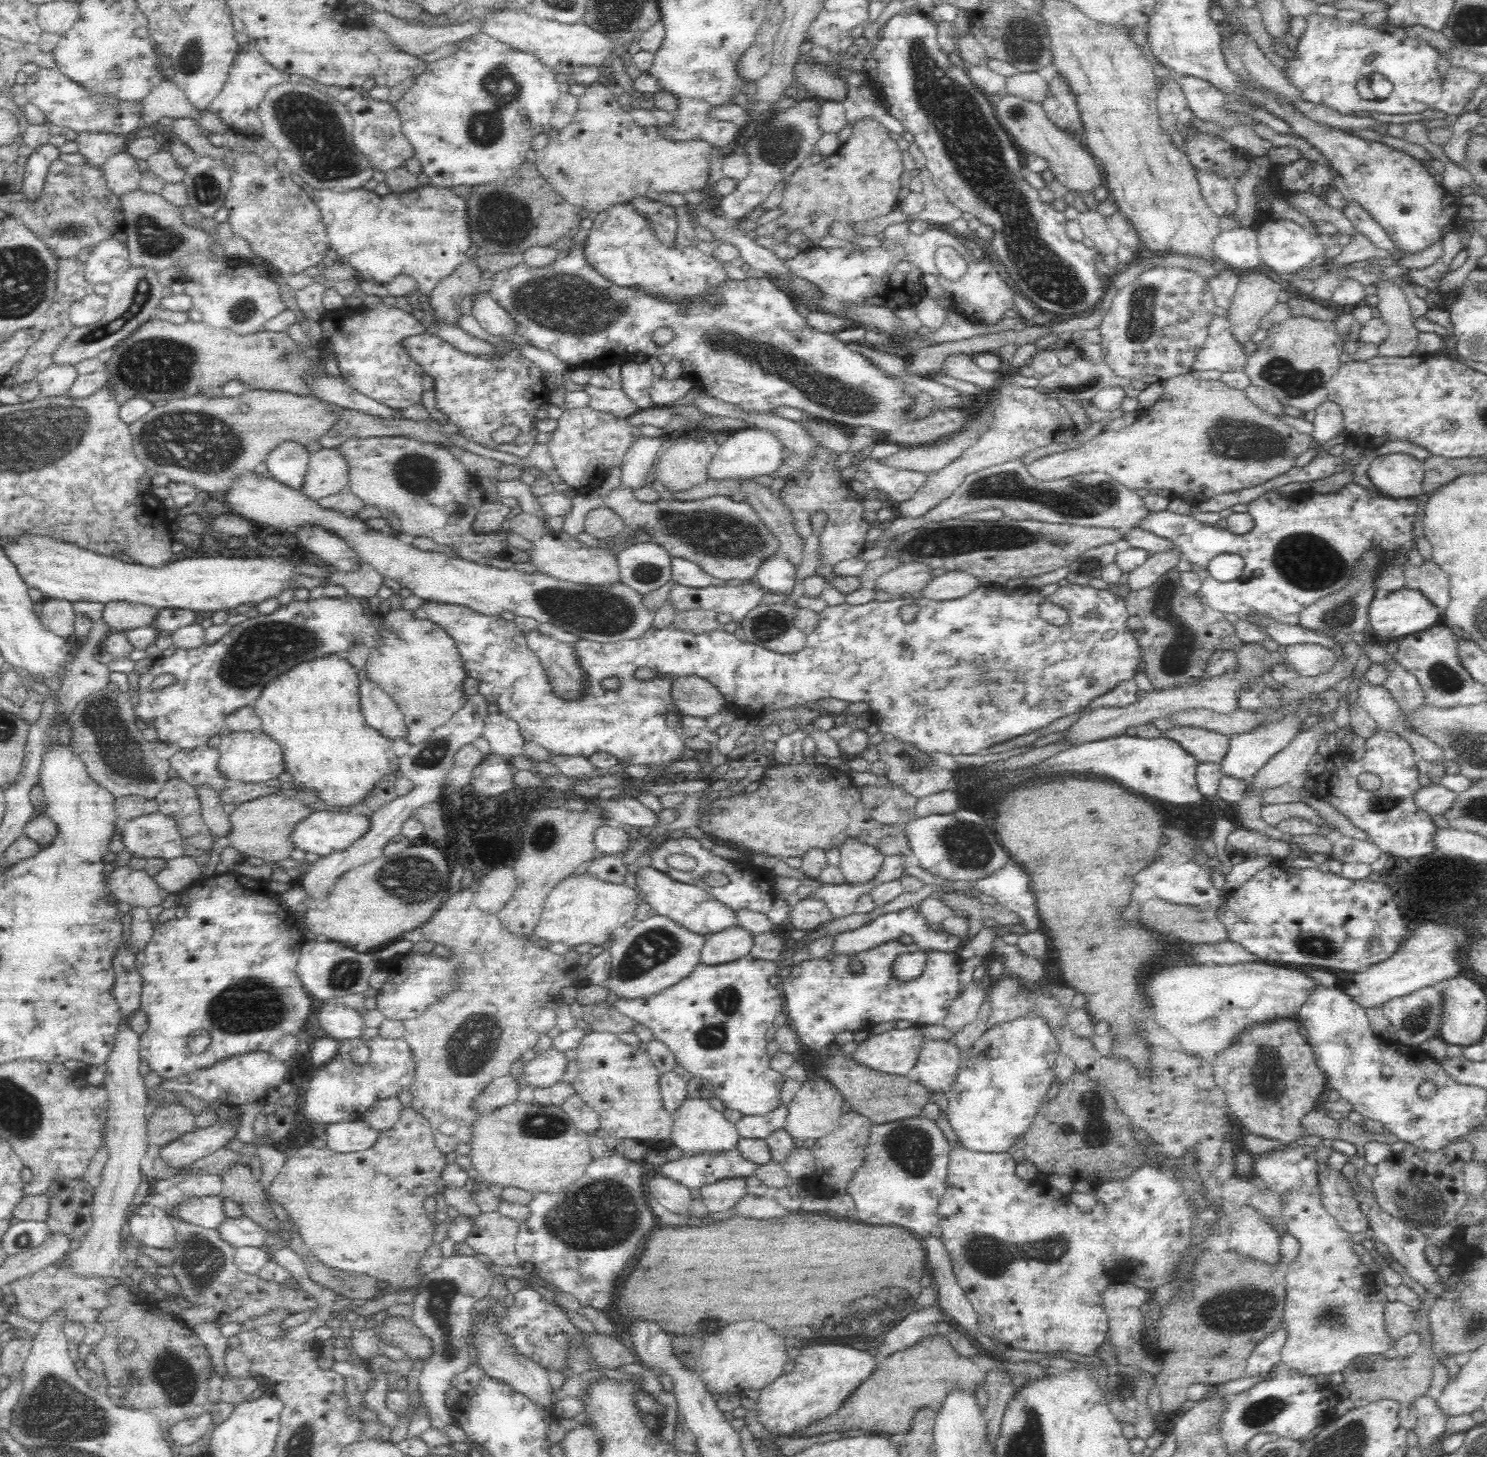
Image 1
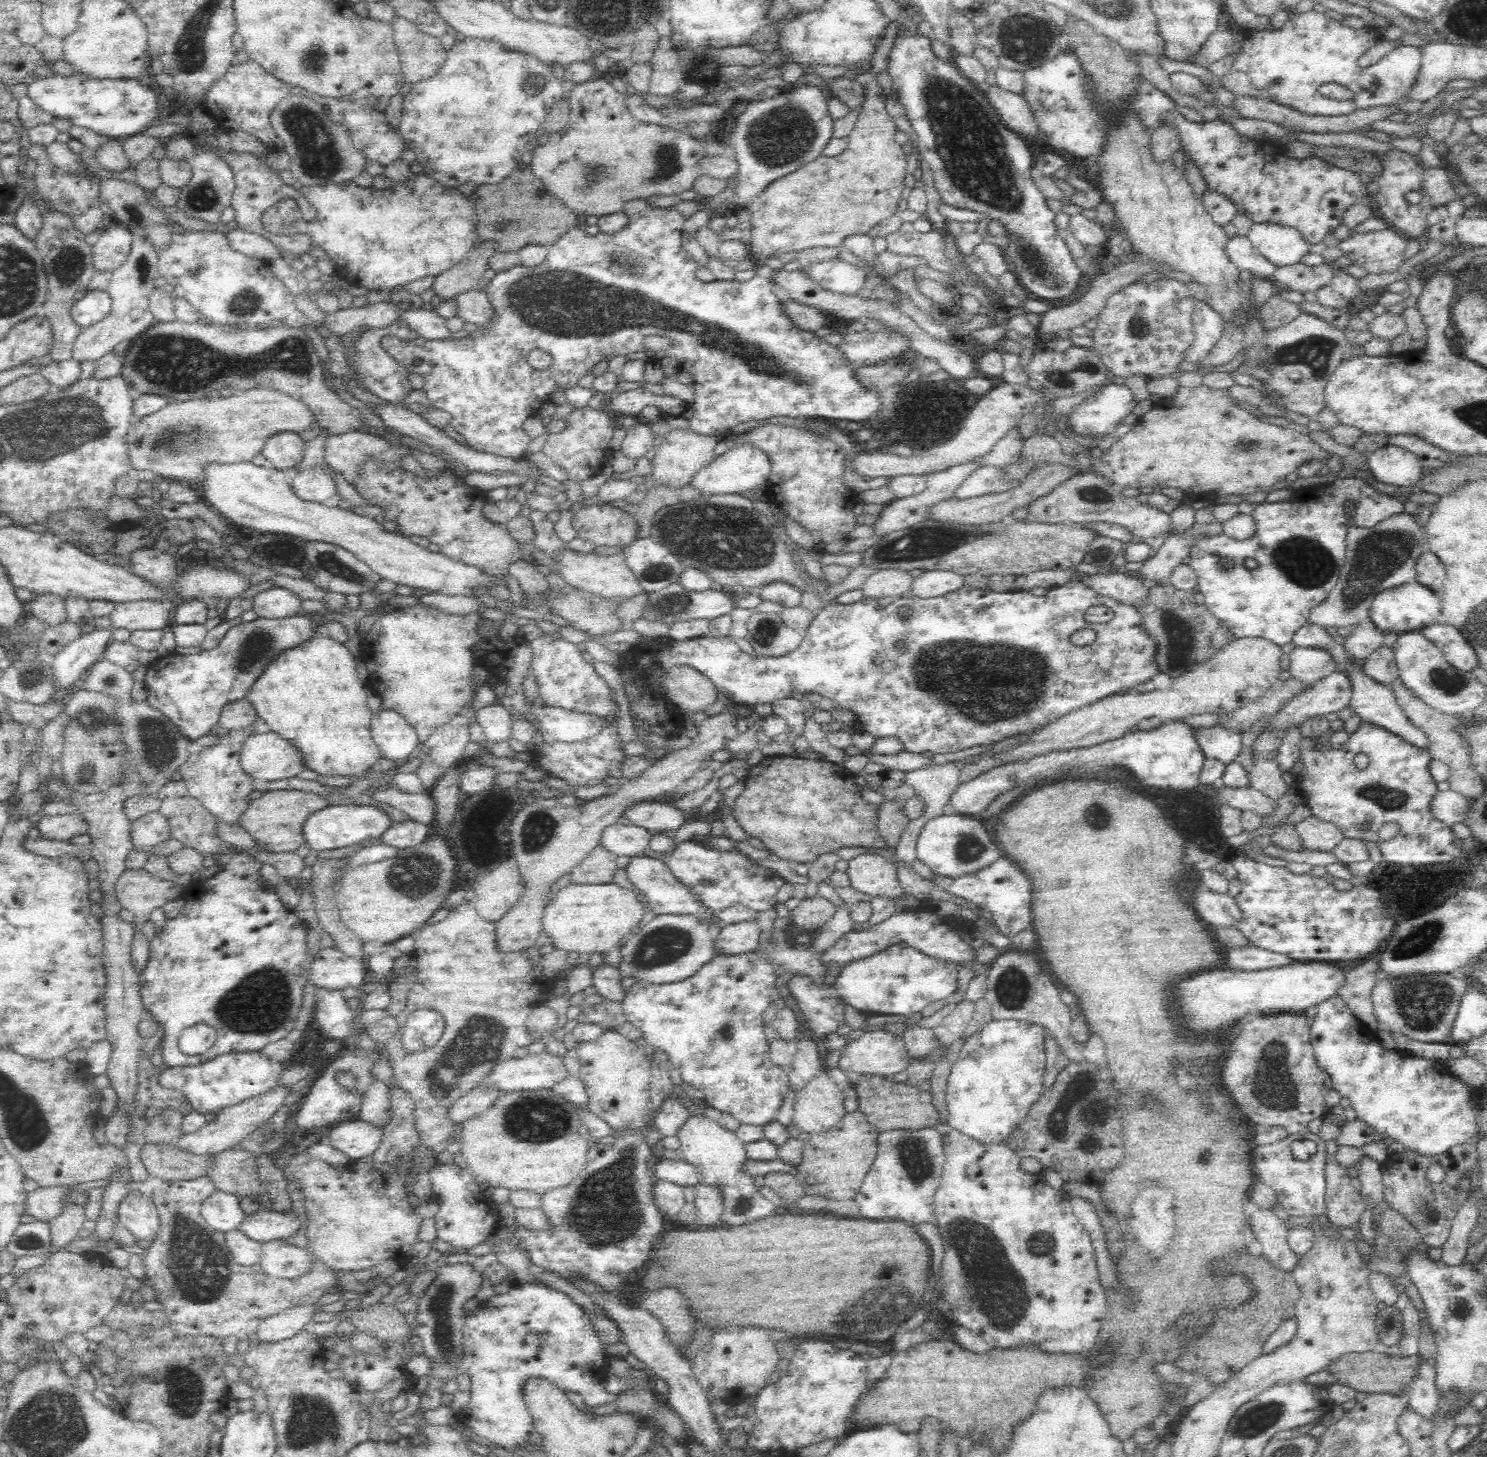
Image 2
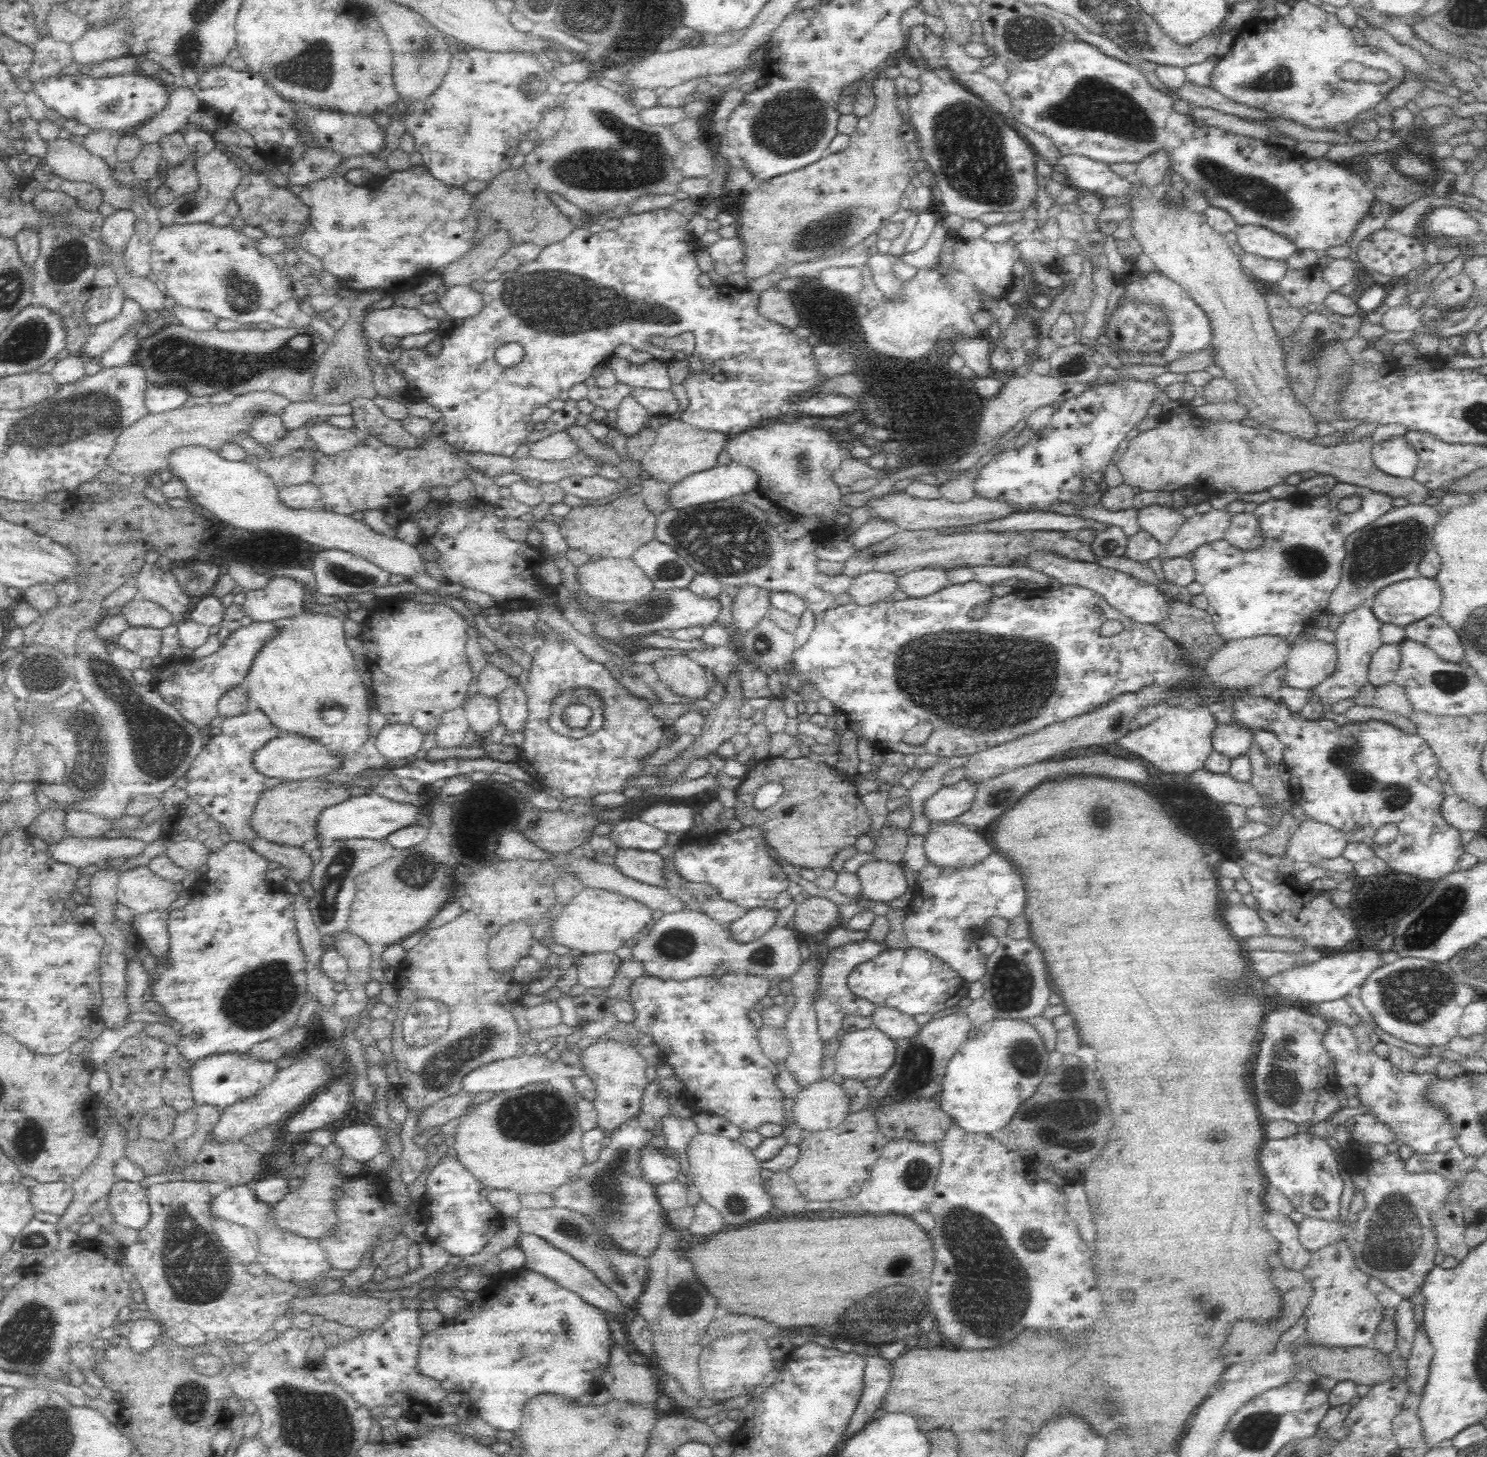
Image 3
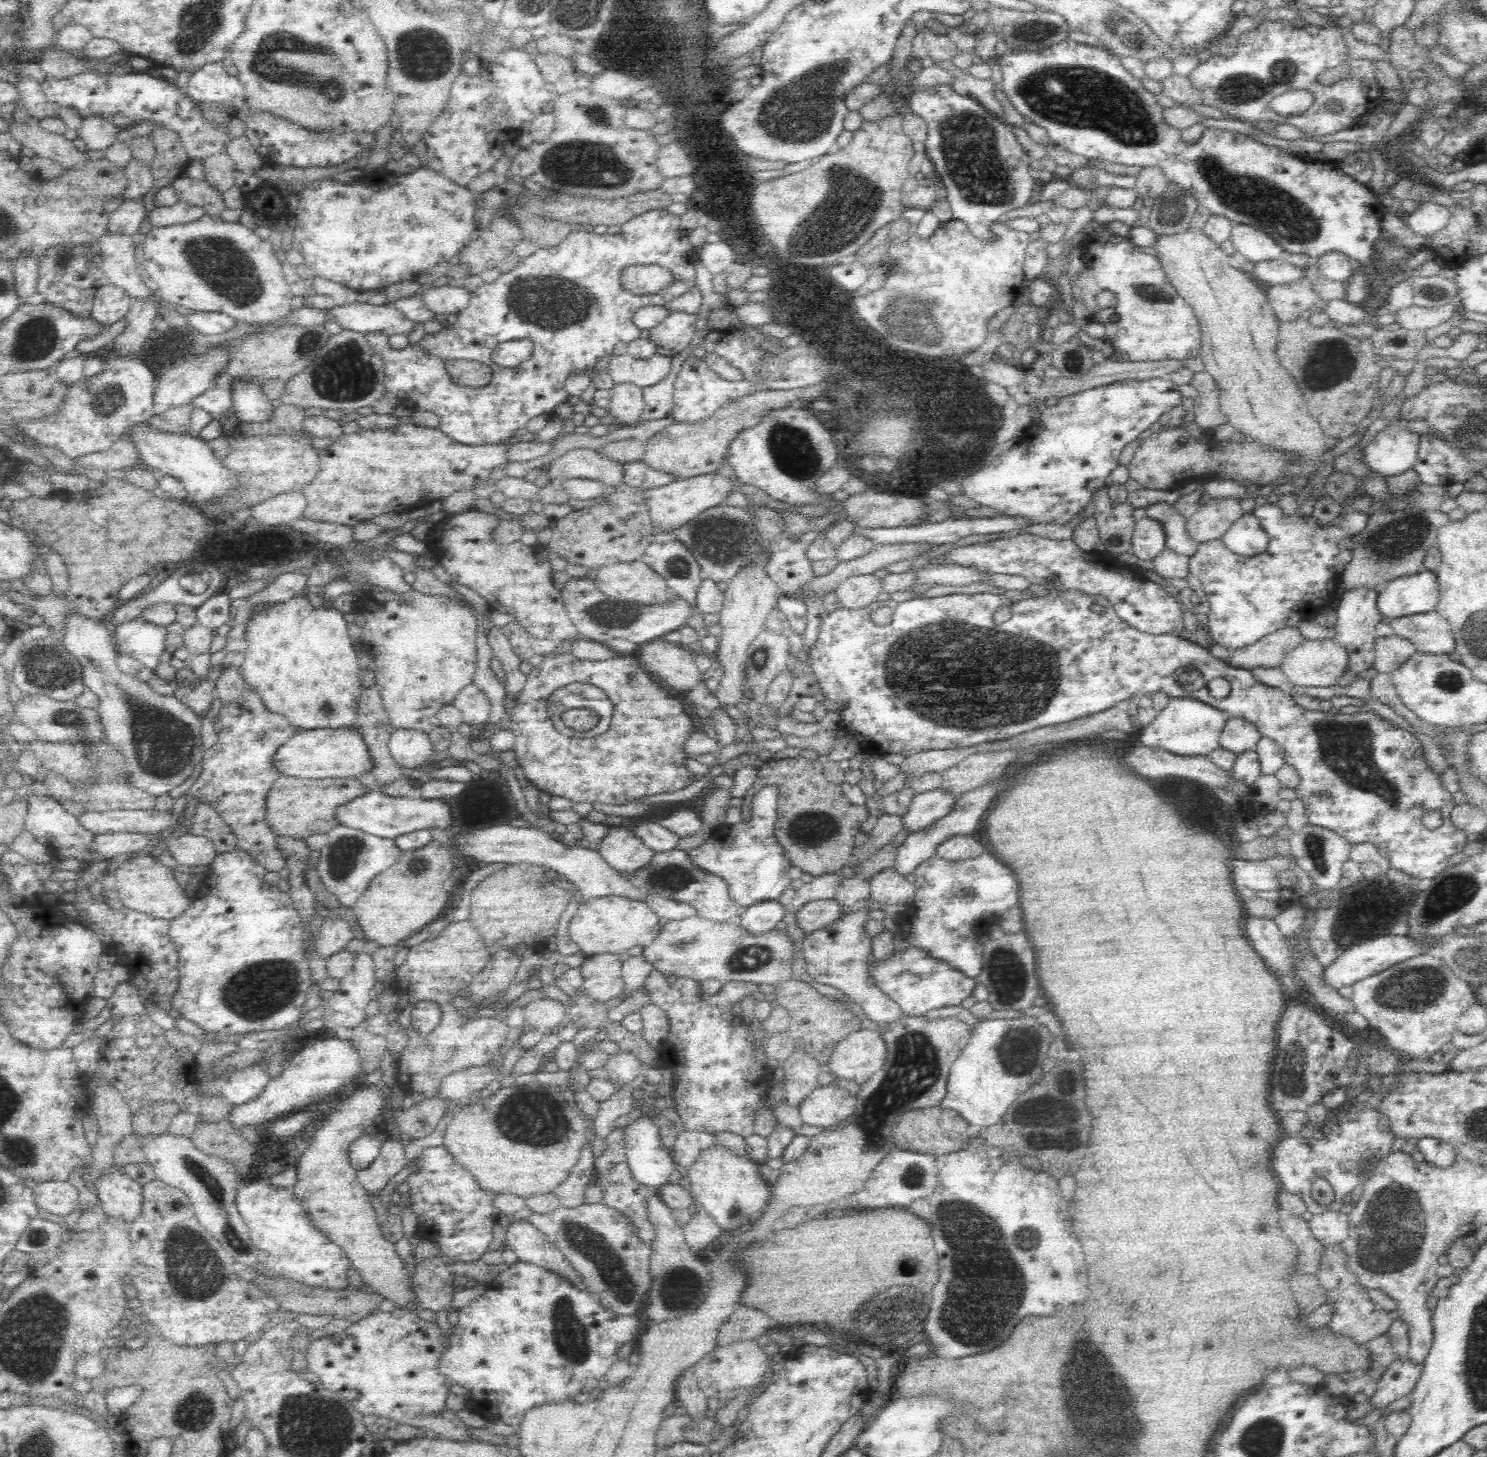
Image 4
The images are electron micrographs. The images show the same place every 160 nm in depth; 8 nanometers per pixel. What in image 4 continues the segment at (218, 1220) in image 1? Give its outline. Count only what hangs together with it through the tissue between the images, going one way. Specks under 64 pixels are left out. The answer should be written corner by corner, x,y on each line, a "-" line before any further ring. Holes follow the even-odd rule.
270,1181
249,1183
240,1186
236,1195
236,1206
248,1226
250,1240
256,1248
256,1256
262,1268
268,1268
278,1276
282,1274
309,1288
343,1290
349,1287
350,1279
347,1274
353,1267
352,1263
340,1246
318,1231
314,1219
308,1215
305,1204
294,1194
293,1188
274,1186

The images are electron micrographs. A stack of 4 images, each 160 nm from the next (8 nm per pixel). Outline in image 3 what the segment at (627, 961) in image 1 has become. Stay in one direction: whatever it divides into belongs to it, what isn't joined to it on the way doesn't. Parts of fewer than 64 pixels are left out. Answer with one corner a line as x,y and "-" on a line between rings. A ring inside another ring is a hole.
686,908
677,913
665,914
661,919
654,921
649,930
631,947
632,956
639,960
640,965
644,967
645,974
664,980
684,981
689,978
712,977
714,973
722,970
723,973
746,973
760,976
777,983
790,978
800,968
799,945
793,927
779,928
776,925
756,940
738,942
734,940
729,925
718,923
700,911

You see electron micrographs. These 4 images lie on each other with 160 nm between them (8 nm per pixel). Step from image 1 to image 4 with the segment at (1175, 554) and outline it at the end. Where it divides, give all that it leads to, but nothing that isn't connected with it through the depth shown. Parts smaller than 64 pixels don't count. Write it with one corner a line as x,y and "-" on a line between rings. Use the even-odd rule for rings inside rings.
1212,497
1187,518
1188,534
1198,542
1220,539
1245,511
1236,497

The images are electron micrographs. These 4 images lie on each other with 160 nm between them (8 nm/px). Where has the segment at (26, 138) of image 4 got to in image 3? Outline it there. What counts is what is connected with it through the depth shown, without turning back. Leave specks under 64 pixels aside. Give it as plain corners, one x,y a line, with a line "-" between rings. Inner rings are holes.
62,136
54,138
54,140
46,140
45,158
47,160
46,166
50,167
55,179
72,182
90,182
102,191
102,198
106,204
110,204
115,210
130,209
130,200
132,200
130,184
116,181
107,165
107,160
94,156
94,154
88,152
88,149
83,144
76,144
69,138
63,139

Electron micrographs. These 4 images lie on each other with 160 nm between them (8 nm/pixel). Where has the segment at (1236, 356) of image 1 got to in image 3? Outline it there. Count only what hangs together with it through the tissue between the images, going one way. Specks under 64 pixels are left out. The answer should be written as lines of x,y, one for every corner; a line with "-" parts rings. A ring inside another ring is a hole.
1131,257
1124,262
1124,270
1120,274
1114,274
1117,285
1124,287
1124,294
1118,300
1118,307
1122,308
1124,304
1130,302
1142,302
1151,306
1160,306
1162,316
1169,325
1169,342
1156,350
1166,361
1178,360
1187,354
1195,353
1210,347
1211,327
1210,322
1204,313
1192,301
1192,298
1186,294
1178,284
1170,281
1168,277
1163,276
1160,272
1142,271
1136,266
1136,257

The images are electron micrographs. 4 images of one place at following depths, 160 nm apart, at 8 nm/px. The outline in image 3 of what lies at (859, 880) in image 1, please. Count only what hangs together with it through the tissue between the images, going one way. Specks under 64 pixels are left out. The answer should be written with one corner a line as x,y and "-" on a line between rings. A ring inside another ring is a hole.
872,860
858,869
861,896
876,902
892,902
907,891
907,880
899,863

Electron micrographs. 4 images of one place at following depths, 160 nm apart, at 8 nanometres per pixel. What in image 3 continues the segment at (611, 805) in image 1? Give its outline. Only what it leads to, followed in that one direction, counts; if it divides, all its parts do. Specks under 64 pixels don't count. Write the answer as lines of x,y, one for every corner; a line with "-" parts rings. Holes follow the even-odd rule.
658,804
640,814
639,820
667,832
668,834
688,833
695,825
697,816
690,806

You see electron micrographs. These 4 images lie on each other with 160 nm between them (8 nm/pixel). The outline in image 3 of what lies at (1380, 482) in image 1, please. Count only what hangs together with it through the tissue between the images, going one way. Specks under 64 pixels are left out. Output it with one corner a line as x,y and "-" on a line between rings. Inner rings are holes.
1405,435
1374,444
1371,459
1379,471
1396,478
1412,478
1418,462
1417,452

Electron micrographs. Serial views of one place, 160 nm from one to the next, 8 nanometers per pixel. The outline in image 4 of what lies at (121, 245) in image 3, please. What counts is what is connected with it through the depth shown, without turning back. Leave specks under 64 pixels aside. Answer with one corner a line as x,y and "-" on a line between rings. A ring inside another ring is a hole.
141,198
123,199
119,207
109,214
107,232
132,235
144,222
146,209

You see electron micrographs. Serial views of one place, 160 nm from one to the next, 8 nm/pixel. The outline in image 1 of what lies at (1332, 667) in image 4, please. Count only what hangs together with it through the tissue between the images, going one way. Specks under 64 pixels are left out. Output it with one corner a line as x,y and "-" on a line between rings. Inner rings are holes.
1318,644
1289,646
1284,656
1286,667
1305,677
1328,672
1337,661
1330,649

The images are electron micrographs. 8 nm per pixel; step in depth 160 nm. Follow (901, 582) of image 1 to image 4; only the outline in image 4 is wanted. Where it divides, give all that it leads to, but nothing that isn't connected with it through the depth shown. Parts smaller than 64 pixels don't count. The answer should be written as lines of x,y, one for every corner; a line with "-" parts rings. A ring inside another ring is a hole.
861,574
840,582
834,590
840,606
856,610
872,603
878,604
876,597
880,594
882,581
874,575

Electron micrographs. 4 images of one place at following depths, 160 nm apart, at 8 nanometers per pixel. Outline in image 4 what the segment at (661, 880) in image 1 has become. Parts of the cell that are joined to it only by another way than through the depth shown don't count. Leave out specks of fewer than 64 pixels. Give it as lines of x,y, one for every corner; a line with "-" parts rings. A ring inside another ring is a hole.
630,826
607,827
597,851
612,868
622,873
633,872
648,864
653,854

